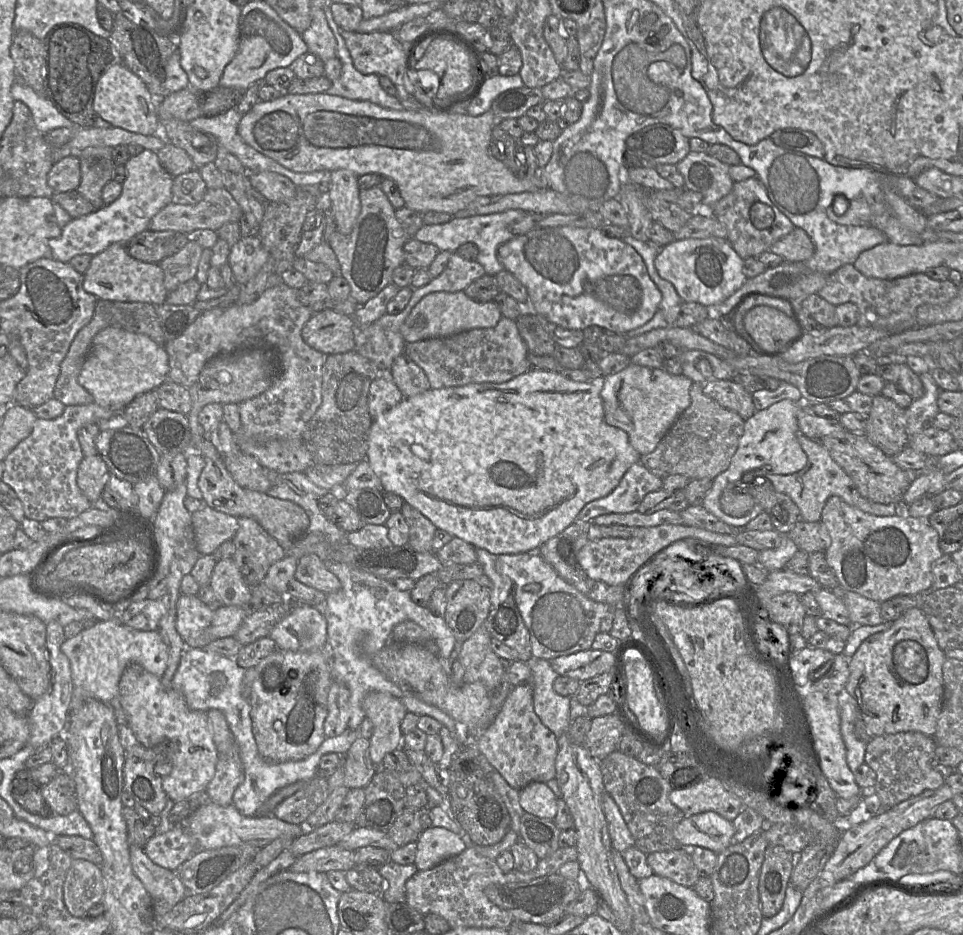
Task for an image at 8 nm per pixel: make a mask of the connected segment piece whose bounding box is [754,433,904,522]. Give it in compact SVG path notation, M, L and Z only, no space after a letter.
M798 433L797 439L808 459L802 470L788 475L776 475L765 470L754 470L754 475L768 479L777 492L788 495L798 506L801 520L806 522L820 521L825 503L831 496L838 496L847 504L875 516L893 516L901 512L901 504L904 503L881 504L863 498L855 488L851 478L833 460L828 450L819 441L808 438L802 433Z

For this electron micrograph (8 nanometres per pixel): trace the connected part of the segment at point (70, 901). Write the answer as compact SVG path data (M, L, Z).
M73 859L63 884L63 901L74 917L85 917L88 910L102 902L104 882L100 866Z

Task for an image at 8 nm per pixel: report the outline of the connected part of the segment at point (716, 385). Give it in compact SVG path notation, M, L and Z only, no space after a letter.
M732 379L710 380L703 384L702 390L721 406L737 412L744 420L756 411L752 394Z

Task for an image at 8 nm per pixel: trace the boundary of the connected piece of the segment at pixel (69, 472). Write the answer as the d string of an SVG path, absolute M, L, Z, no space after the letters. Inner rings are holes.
M91 403L66 406L63 414L52 420L36 419L31 434L3 461L1 479L17 494L27 518L38 522L49 518L69 520L93 506L77 486L77 470L84 457L77 434L83 426L110 419L119 412L122 410Z

